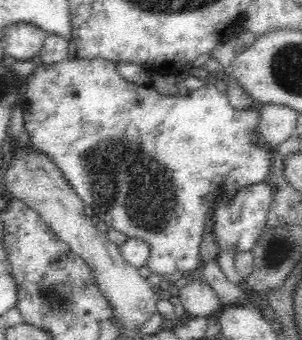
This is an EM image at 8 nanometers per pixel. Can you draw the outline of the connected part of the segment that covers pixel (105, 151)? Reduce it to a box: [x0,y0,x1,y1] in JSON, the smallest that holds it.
[22,57,271,280]

